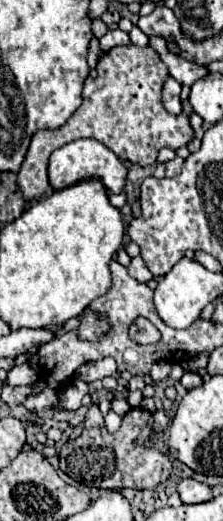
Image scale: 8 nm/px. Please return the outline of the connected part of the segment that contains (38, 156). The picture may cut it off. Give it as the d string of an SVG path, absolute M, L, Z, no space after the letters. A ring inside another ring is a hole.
M114 46L104 52L96 66L98 78L84 84L84 102L72 114L72 118L56 130L38 130L32 136L26 160L18 172L18 186L24 192L26 200L38 200L50 192L48 182L48 158L54 150L74 142L78 138L94 138L106 144L120 160L150 166L156 162L162 148L178 150L194 138L190 128L189 115L193 109L185 100L182 102L182 114L170 114L162 104L162 88L168 80L168 66L162 62L160 54L152 46Z

